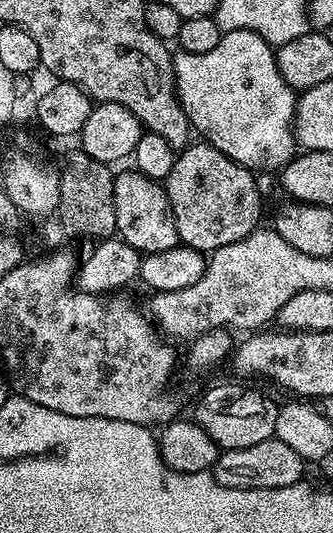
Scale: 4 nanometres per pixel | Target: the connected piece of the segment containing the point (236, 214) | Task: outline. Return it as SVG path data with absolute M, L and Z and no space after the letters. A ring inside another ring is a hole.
M206 144L198 145L188 145L180 153L184 154L179 154L174 159L174 166L165 179L165 189L173 220L176 221L180 243L192 246L195 250L210 252L252 234L260 225L259 213L262 212L263 206L259 203L259 186L255 183L256 175L252 171L229 160L229 156L225 156L217 148Z

